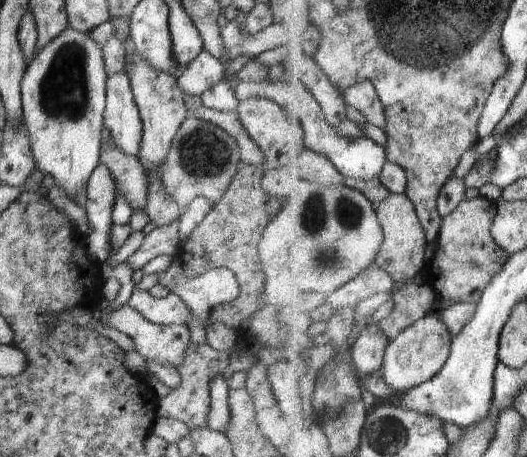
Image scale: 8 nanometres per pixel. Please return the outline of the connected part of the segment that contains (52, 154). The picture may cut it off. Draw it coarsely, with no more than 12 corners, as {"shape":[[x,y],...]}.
{"shape":[[67,26],[21,82],[37,170],[67,198],[100,162],[107,70]]}

